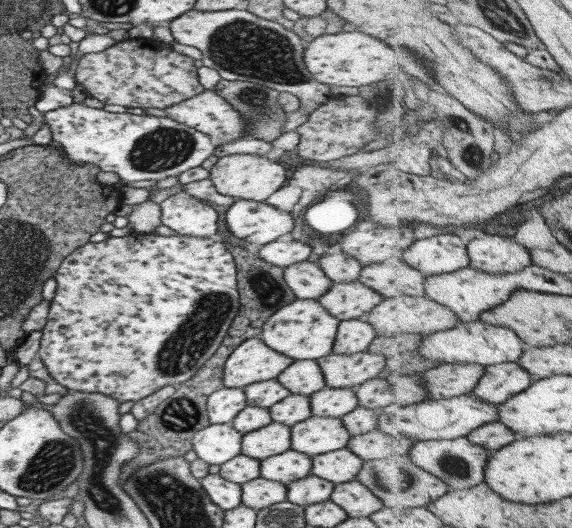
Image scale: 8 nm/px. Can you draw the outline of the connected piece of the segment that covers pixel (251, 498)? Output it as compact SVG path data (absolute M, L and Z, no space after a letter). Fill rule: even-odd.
M254 478L240 485L241 504L256 511L285 500L286 487L276 481Z

